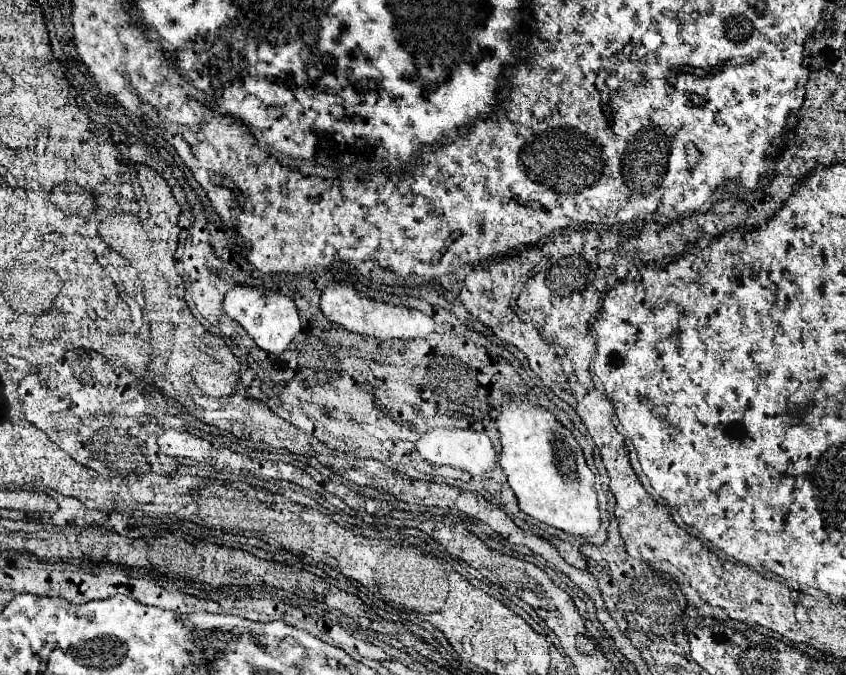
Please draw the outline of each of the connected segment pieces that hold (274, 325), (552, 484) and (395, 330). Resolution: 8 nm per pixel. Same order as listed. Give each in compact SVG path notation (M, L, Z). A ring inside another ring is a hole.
M235 284L225 294L223 310L227 312L227 316L237 320L247 330L247 334L255 340L255 344L259 348L263 348L265 352L271 352L271 354L283 352L287 348L287 344L295 338L295 334L301 330L299 312L297 312L295 302L277 290L253 288L247 284Z
M511 394L497 418L497 428L501 436L501 456L499 464L507 474L509 486L515 488L515 496L519 500L519 508L529 514L531 518L555 526L573 536L593 536L599 530L599 508L597 508L597 494L595 494L595 476L589 470L581 446L577 444L575 436L543 406L533 402L529 396L515 396Z
M329 282L329 286L321 294L321 312L331 320L341 324L345 330L363 334L363 336L375 336L375 338L425 338L435 330L435 322L431 316L407 308L407 306L395 306L389 302L377 302L373 298L367 298L355 290L349 282Z

